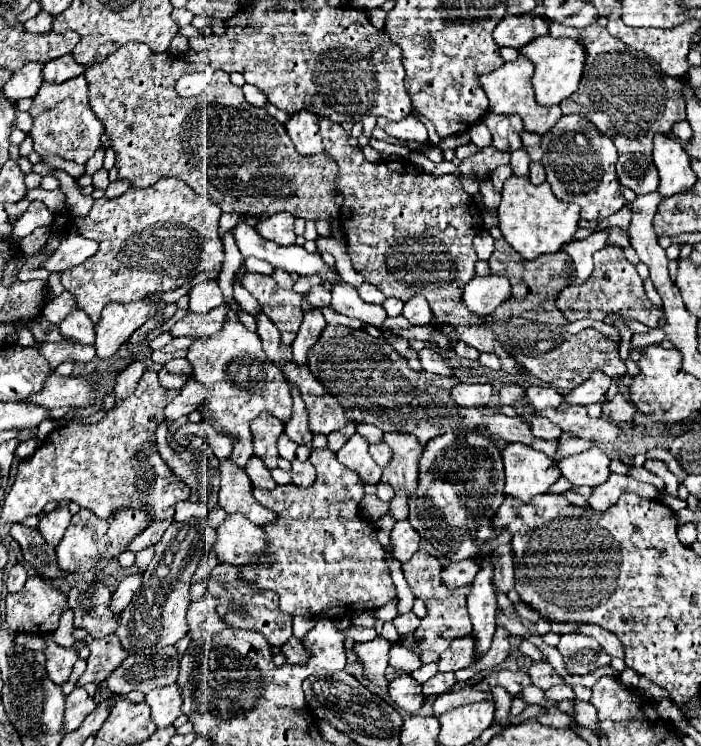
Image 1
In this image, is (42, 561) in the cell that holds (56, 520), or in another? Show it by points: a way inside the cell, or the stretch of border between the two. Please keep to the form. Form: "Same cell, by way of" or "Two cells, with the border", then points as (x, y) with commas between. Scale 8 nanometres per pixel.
Two cells, with the border (37, 527), (39, 533), (41, 533), (41, 535), (43, 536), (43, 539), (49, 545), (51, 545), (51, 547), (55, 548)

